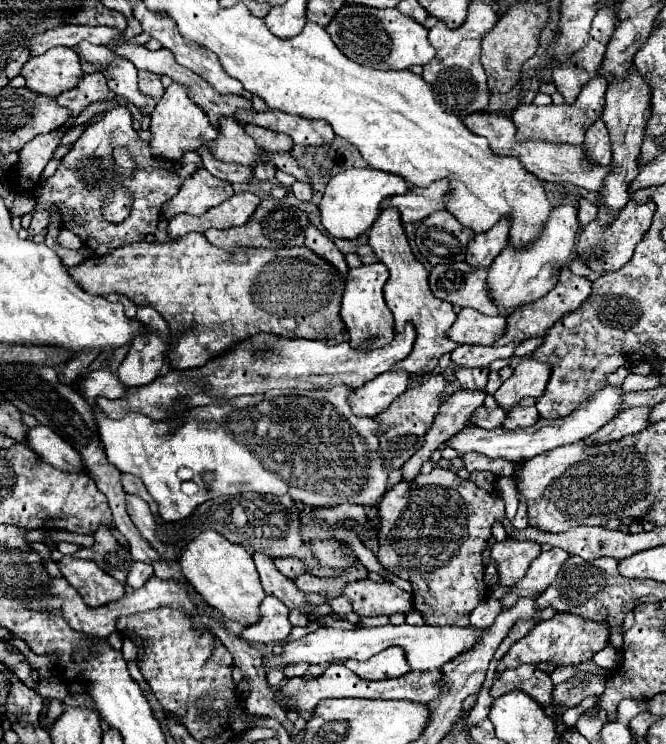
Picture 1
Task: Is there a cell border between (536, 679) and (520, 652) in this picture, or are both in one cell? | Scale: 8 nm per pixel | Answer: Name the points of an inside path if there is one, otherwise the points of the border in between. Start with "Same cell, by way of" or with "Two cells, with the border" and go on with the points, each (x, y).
Two cells, with the border (496, 678), (499, 678), (502, 672), (508, 671), (512, 668), (516, 669), (526, 664), (539, 665)

